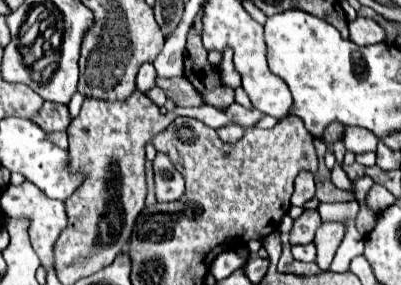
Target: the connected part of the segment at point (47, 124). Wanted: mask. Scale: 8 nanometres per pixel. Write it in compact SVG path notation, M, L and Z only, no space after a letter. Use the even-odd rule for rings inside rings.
M45 102L39 110L39 114L31 120L35 124L39 124L41 130L55 130L55 132L67 130L67 126L71 122L67 106L59 106L59 104L51 104L51 102Z

